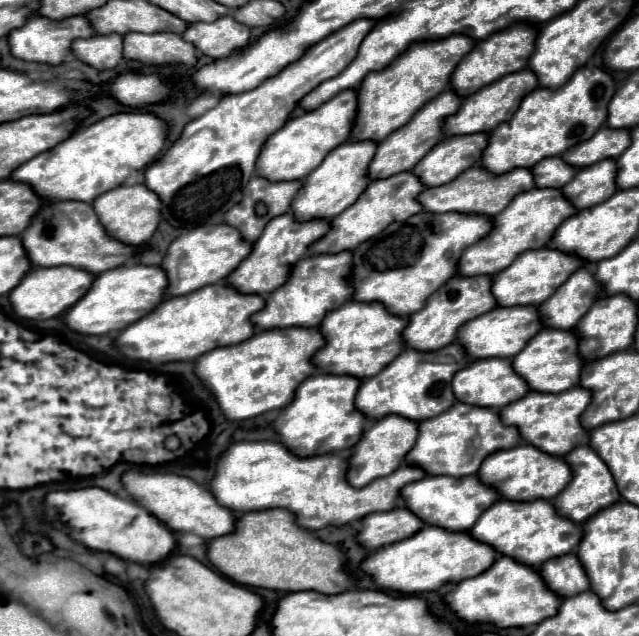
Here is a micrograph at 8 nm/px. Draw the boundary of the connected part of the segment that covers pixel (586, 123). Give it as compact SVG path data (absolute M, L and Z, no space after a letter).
M580 68L574 72L574 78L570 78L570 82L566 82L564 86L560 86L556 90L552 90L552 88L532 90L522 100L522 106L518 108L514 118L510 122L502 122L498 128L494 128L490 132L490 146L484 150L482 166L486 166L486 170L490 170L494 174L504 174L514 168L532 168L534 164L538 164L544 158L560 156L574 144L590 140L598 132L598 128L606 124L608 104L610 104L614 92L618 90L618 86L620 86L620 82L604 68Z

